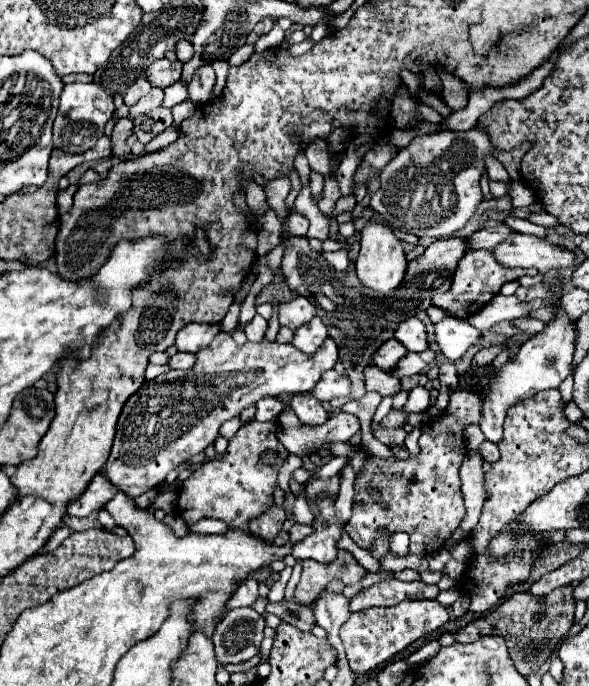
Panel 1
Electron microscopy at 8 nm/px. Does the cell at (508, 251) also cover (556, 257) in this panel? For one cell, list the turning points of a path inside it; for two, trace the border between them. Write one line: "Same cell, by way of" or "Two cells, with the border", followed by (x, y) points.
Same cell, by way of (550, 255)

